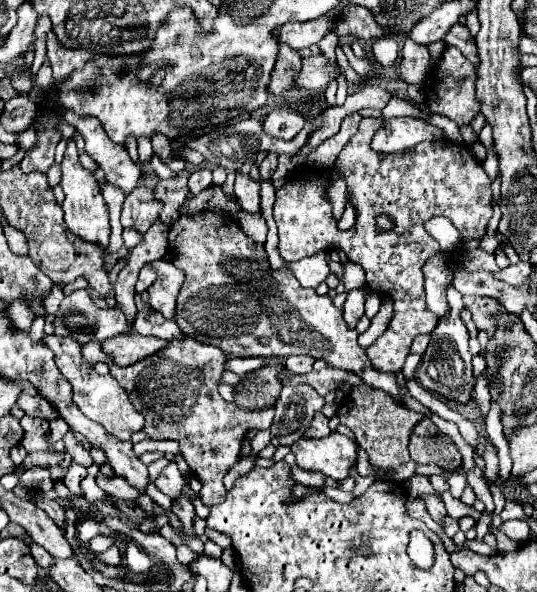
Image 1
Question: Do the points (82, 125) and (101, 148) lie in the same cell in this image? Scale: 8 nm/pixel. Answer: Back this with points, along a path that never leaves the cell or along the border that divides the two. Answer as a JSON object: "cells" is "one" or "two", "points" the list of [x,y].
{"cells":"one","points":[[91,137]]}

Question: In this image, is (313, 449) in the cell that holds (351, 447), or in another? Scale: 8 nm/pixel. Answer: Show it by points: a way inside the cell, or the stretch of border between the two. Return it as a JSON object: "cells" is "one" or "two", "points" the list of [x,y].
{"cells":"one","points":[[340,439]]}

